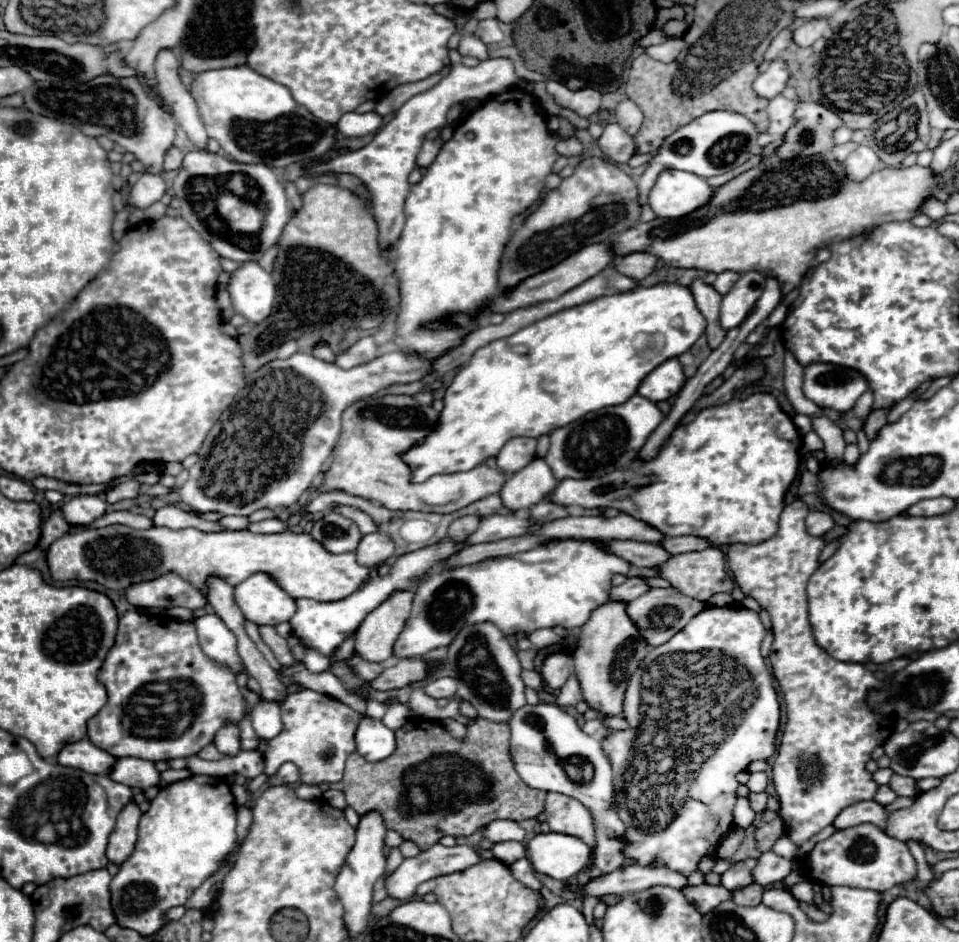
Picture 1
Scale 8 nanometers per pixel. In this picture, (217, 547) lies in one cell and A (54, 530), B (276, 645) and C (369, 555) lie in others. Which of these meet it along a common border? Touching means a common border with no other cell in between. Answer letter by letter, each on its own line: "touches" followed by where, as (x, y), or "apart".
A: touches (57, 538)
B: apart
C: touches (359, 562)

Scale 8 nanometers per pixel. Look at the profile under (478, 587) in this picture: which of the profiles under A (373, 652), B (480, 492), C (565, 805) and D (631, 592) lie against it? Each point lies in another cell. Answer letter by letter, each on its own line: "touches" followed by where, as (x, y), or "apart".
A: touches (404, 624)
B: apart
C: apart
D: touches (609, 592)

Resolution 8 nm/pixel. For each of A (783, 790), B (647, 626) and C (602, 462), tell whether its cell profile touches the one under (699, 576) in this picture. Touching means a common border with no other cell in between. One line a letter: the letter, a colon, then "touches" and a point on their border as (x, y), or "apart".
A: touches (729, 571)
B: touches (687, 594)
C: apart

